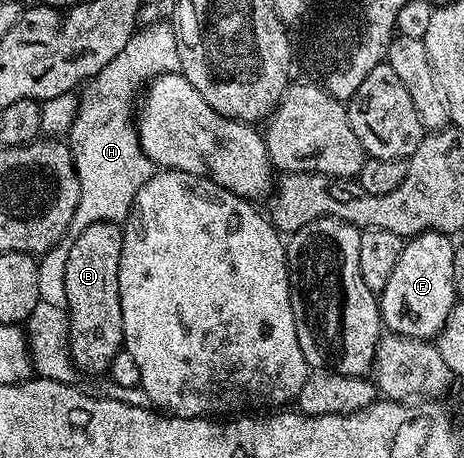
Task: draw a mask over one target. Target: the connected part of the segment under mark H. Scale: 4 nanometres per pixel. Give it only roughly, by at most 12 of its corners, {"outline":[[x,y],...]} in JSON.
{"outline":[[140,27],[78,97],[69,147],[91,216],[123,222],[153,174],[131,99],[179,72]]}

